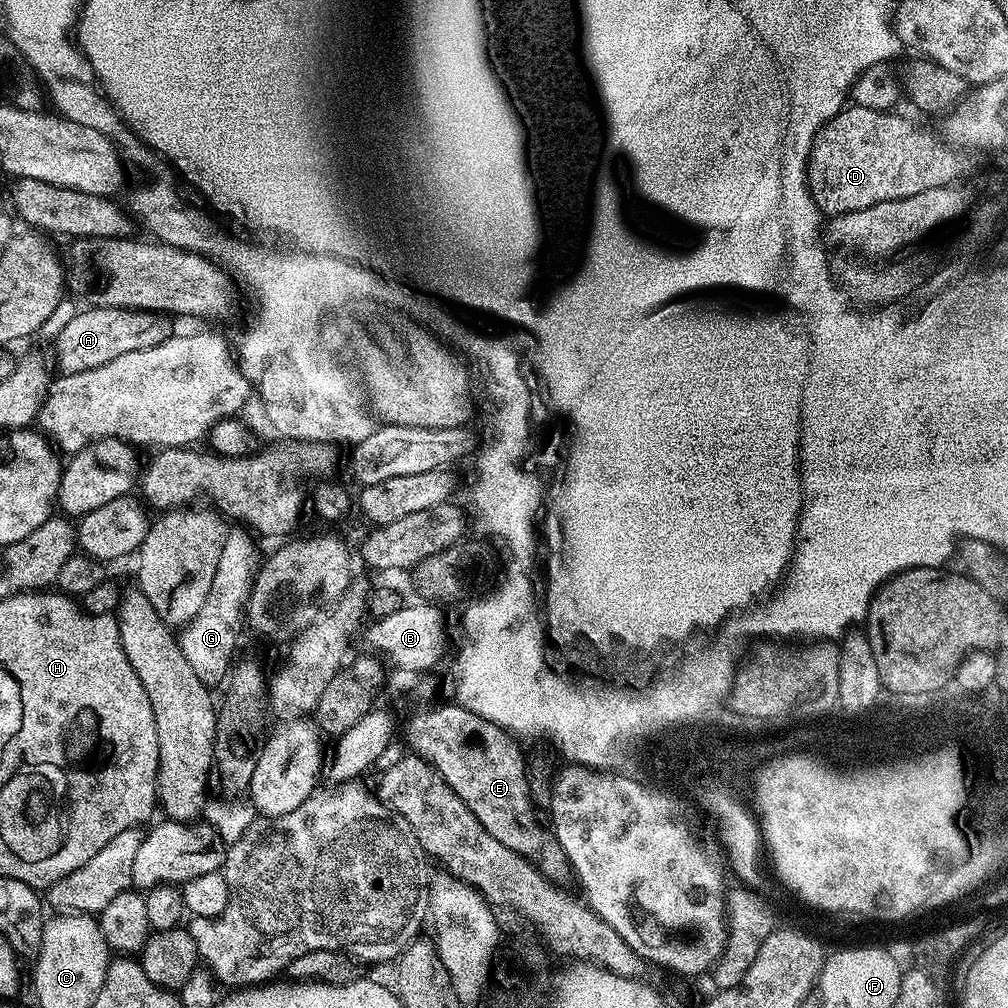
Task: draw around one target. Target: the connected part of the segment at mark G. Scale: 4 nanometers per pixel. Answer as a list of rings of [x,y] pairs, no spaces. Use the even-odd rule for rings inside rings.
[[[232,526],[232,529],[229,527],[227,531],[225,531],[224,541],[220,543],[220,553],[218,554],[218,566],[214,570],[214,578],[210,582],[210,590],[206,594],[206,600],[202,602],[202,606],[200,607],[198,612],[194,614],[192,620],[189,620],[187,624],[183,625],[183,627],[181,627],[178,632],[178,641],[180,644],[180,650],[184,655],[186,662],[189,663],[190,670],[194,672],[194,674],[200,680],[201,684],[207,686],[214,686],[214,684],[216,683],[217,683],[216,685],[219,685],[221,681],[223,681],[225,677],[227,677],[234,663],[234,657],[237,655],[237,653],[235,654],[236,639],[238,639],[240,636],[240,624],[242,628],[242,621],[245,619],[246,609],[248,606],[248,595],[250,594],[250,590],[252,589],[252,583],[255,582],[257,571],[262,563],[262,556],[259,556],[259,554],[256,553],[256,544],[254,541],[252,541],[252,539],[254,539],[253,533],[249,531],[247,527],[244,526]]]

